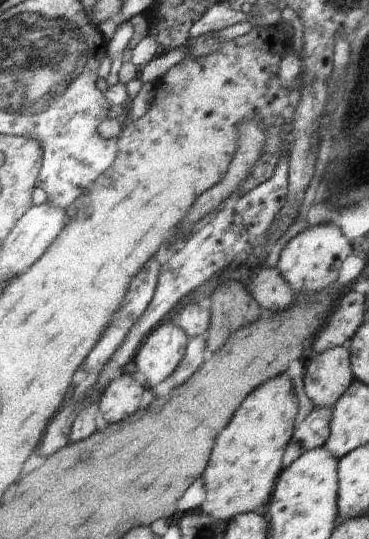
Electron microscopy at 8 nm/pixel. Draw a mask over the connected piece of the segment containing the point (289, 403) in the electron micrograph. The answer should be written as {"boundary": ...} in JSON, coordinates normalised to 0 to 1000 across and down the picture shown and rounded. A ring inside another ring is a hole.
{"boundary":[[[778,694],[710,711],[675,740],[664,740],[653,763],[642,763],[631,785],[599,803],[599,814],[588,814],[588,829],[577,833],[577,852],[556,874],[566,918],[547,952],[621,967],[732,929],[729,911],[740,918],[767,876],[762,852],[802,801],[805,755],[799,714]]]}

